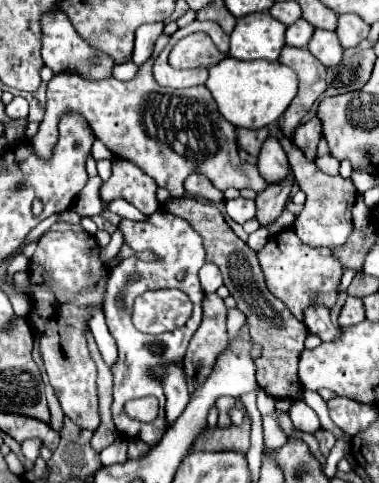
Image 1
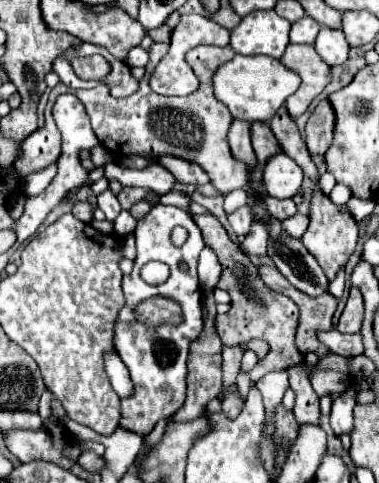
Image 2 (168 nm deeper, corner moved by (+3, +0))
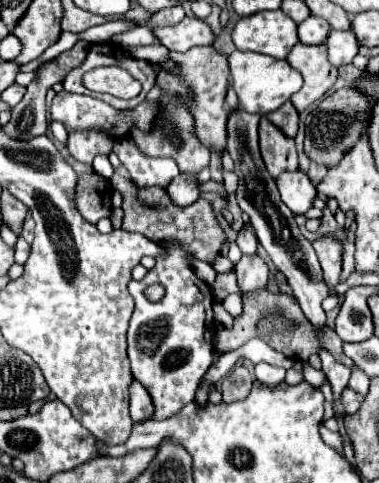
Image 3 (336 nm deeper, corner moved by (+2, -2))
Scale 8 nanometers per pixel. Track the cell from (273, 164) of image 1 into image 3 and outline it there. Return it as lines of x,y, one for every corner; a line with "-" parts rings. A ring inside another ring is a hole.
283,172
277,178
277,188
281,192
281,200
293,214
305,214
313,200
317,198
317,190
303,172

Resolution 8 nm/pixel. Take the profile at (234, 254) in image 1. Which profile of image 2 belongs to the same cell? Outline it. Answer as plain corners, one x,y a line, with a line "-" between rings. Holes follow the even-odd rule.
210,212
194,216
194,222
202,230
204,242
208,248
212,248
222,264
222,276
218,282
218,288
226,290
232,298
232,308
230,312
216,316
216,328
220,334
220,340
252,340
260,338
270,344
270,352
252,368
250,378
252,382
258,382
264,374
268,372
278,372
278,370
288,370
296,364
304,362
304,354
294,346
294,334
296,334
296,324
298,324
298,308
296,304
278,292
272,292
262,280
258,268
248,260
248,256
240,250
238,244
234,244
224,226
218,222
218,218

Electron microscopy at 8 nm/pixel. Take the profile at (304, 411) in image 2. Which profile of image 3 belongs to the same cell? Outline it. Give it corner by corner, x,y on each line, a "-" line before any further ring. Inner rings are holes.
321,424
321,438
323,438
323,442
325,442
327,446
331,446
331,448
337,450
339,454
343,454
343,438
341,438
341,434
331,432
331,430
327,430
327,428

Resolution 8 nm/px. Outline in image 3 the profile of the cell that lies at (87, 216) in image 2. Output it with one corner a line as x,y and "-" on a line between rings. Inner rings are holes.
87,172
79,178
77,184
77,198
75,198
77,210
85,220
97,224
101,218
111,216
111,208
113,208
111,194
113,194
113,186
109,184
107,178
95,172

